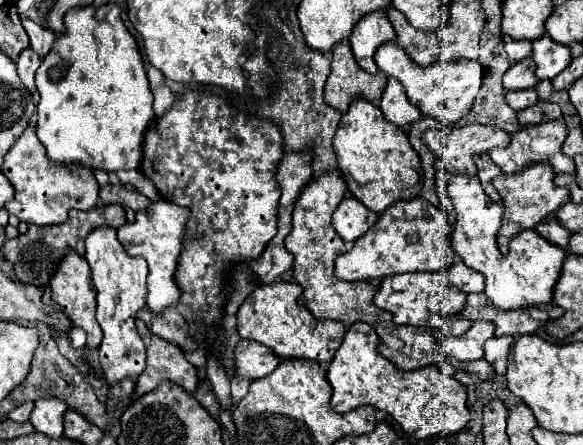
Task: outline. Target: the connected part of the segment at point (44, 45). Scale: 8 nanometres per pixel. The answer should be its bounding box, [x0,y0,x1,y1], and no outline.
[23,20,55,58]

